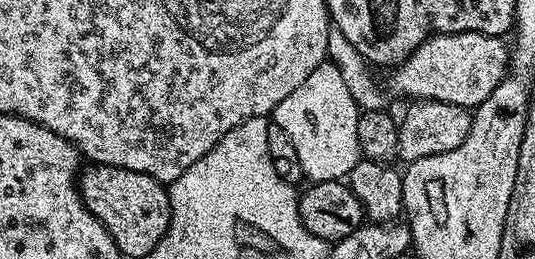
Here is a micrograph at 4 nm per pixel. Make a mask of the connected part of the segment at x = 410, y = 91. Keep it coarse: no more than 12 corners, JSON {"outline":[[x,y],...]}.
{"outline":[[432,35],[394,70],[407,99],[477,107],[508,76],[503,37]]}

